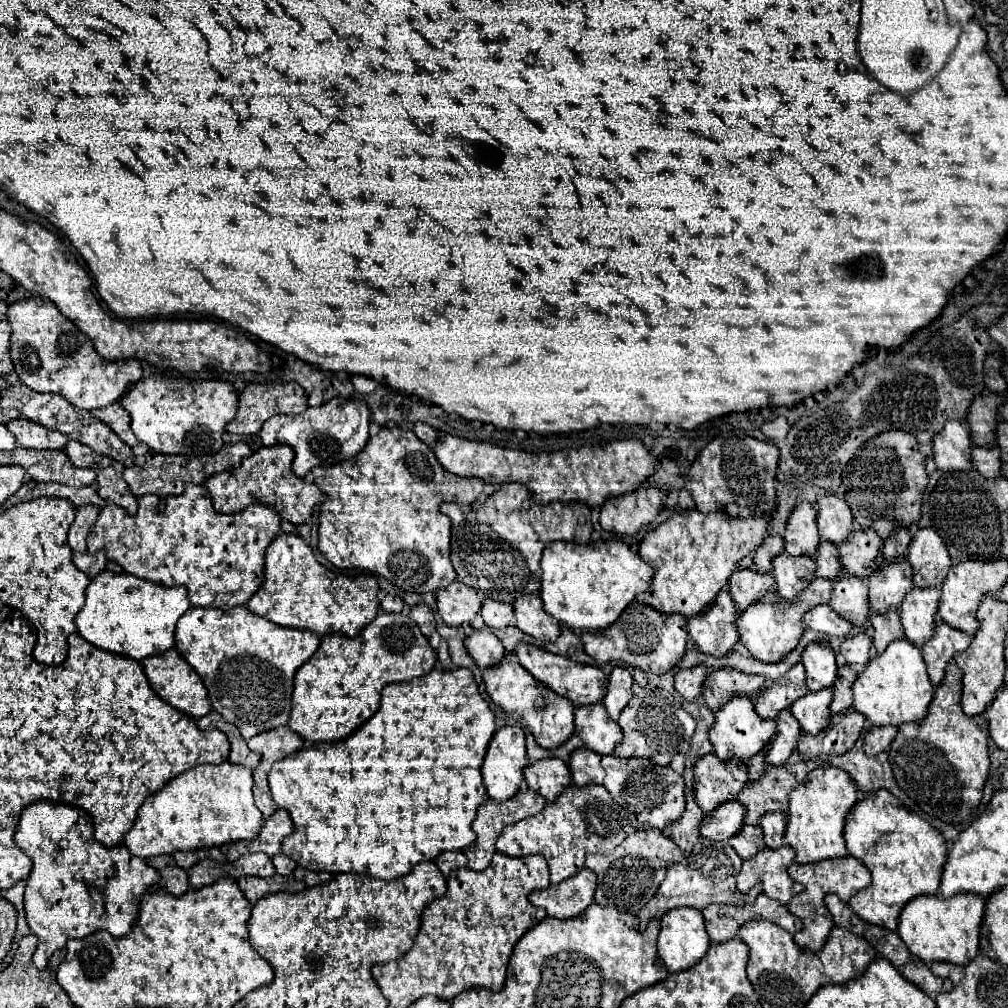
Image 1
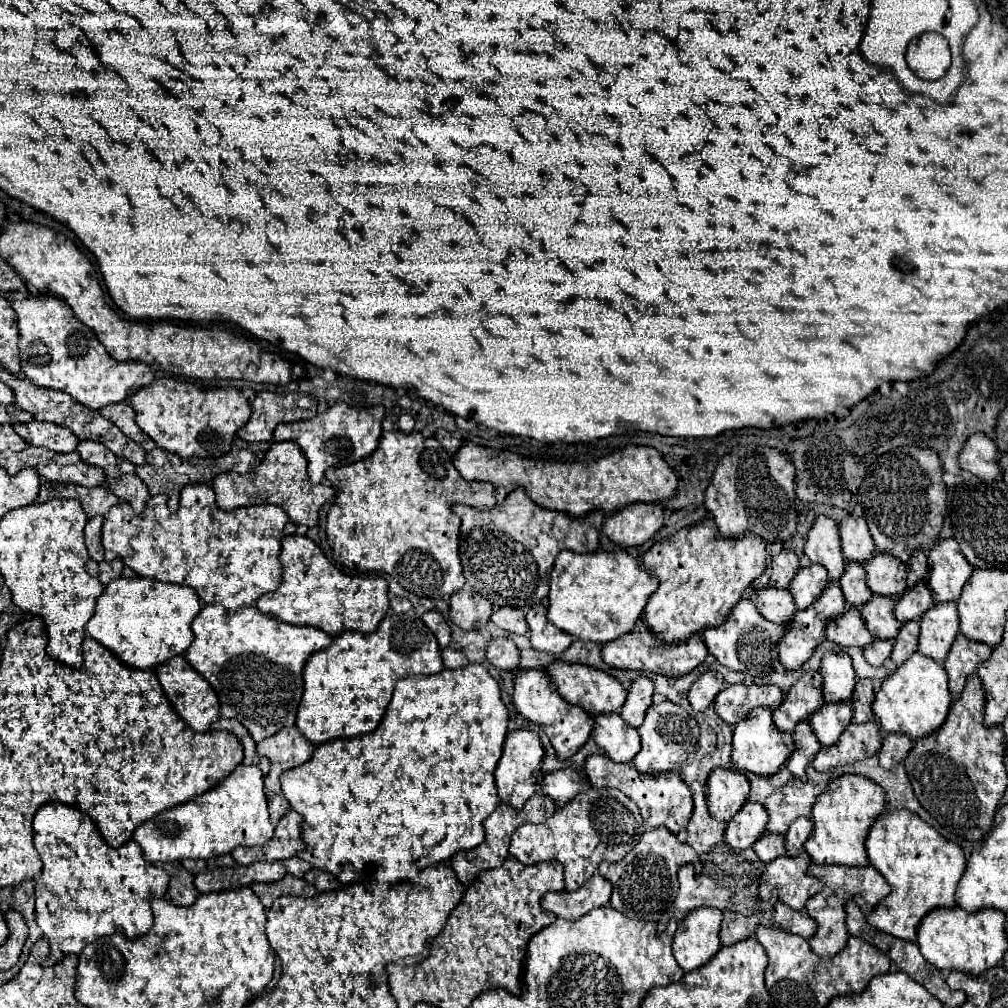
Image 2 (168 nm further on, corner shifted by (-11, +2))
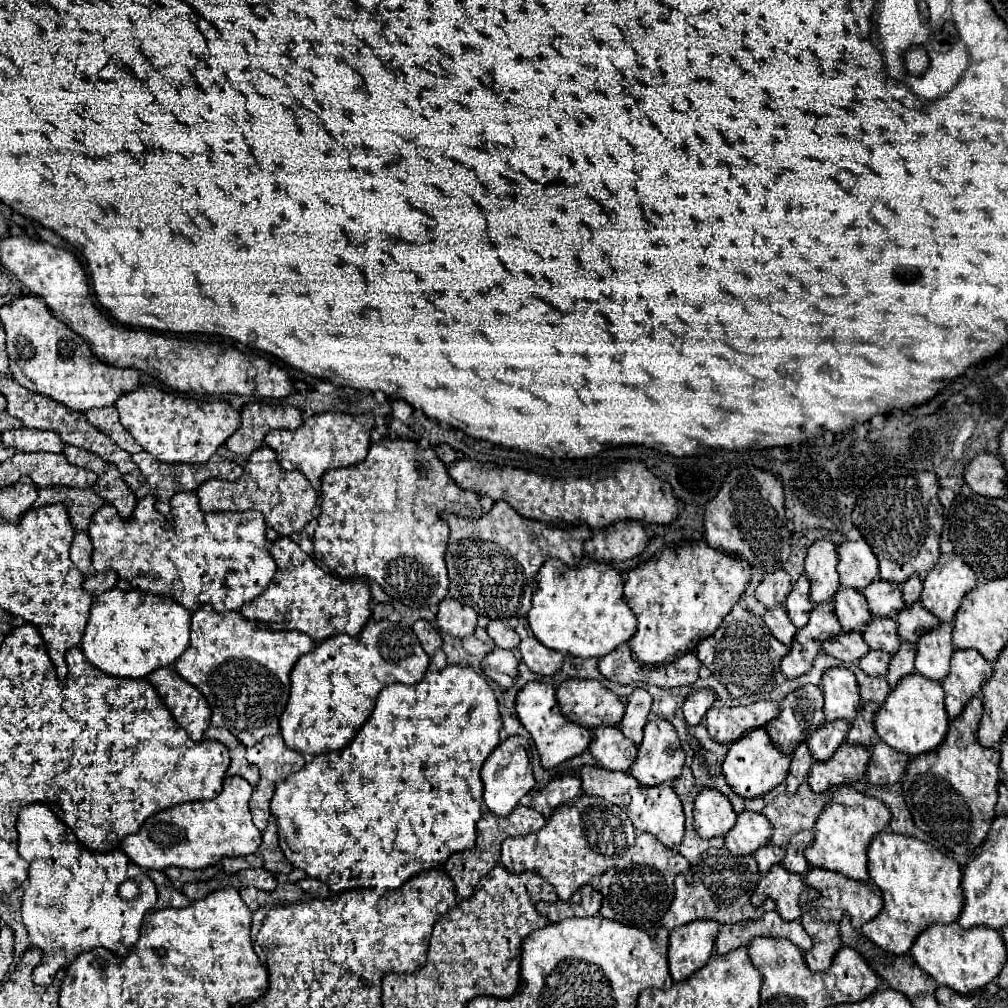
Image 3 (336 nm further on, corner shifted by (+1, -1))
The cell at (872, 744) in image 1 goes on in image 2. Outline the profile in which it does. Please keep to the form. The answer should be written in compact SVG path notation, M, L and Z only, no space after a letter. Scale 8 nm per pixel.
M889 733L883 739L883 747L879 751L879 765L883 769L893 769L907 757L911 747L913 741L909 737L901 737L901 733Z

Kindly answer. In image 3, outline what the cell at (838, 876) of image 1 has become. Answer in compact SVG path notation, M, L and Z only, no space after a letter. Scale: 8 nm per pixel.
M809 868L809 872L805 874L805 884L819 892L817 900L801 904L801 924L807 930L807 934L813 938L813 948L809 952L805 952L805 962L813 972L823 972L829 968L835 952L841 948L841 938L839 938L841 916L845 912L849 912L849 916L853 918L853 926L861 928L867 920L875 918L881 912L883 898L881 898L881 890L877 886L871 886L869 882L851 880L833 870Z

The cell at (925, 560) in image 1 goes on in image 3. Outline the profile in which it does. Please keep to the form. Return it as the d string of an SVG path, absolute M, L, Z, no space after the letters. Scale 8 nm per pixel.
M941 554L923 580L921 604L941 622L951 622L961 598L975 584L977 574L957 554Z

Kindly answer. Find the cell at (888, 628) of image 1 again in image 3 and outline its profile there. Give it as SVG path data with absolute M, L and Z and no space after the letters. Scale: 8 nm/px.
M903 640L901 642L901 648L891 656L889 670L885 674L889 686L895 686L903 676L915 672L913 660L915 660L915 644L909 642L909 640Z

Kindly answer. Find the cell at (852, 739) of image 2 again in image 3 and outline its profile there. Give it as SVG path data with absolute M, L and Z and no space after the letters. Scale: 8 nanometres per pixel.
M841 744L837 752L825 760L825 762L815 762L813 768L809 770L807 782L813 792L825 792L835 784L843 782L855 782L865 776L867 762L869 762L869 748L861 744Z

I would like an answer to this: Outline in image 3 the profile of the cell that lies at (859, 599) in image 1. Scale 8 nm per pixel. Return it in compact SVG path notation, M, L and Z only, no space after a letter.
M871 616L869 624L863 628L863 640L869 644L873 650L885 650L889 654L897 652L901 646L901 640L897 636L897 624L893 618L879 618Z

